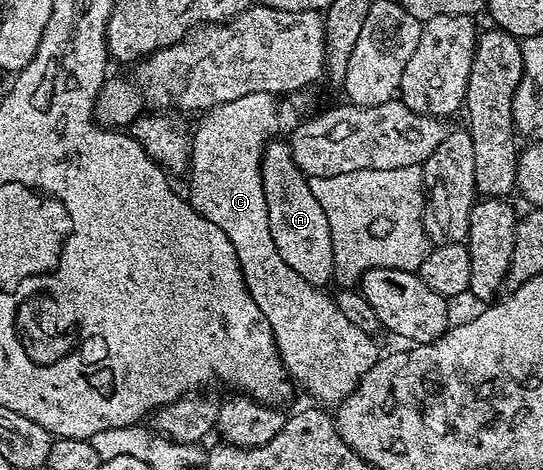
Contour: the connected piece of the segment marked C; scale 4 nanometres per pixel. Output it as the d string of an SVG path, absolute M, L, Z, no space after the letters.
M248 94L246 98L224 102L214 106L212 110L204 111L202 118L205 119L202 120L201 127L195 132L192 131L191 134L191 153L189 155L189 170L191 173L188 175L190 178L187 201L190 206L195 208L195 212L199 212L207 220L211 220L211 224L219 224L219 228L223 228L223 232L227 232L227 240L231 240L231 248L235 248L237 253L237 259L247 284L247 292L251 292L251 300L255 300L255 304L259 304L259 312L263 312L263 316L267 316L267 324L271 324L271 332L275 336L277 351L281 353L281 359L290 379L300 389L302 386L311 397L318 398L321 401L318 403L329 404L325 402L333 402L332 404L340 404L361 383L362 376L377 362L379 351L377 351L376 341L378 339L372 334L363 332L363 328L355 328L355 324L351 324L351 320L347 320L347 316L343 316L343 312L339 312L336 301L330 295L329 298L325 295L326 291L324 289L312 286L307 280L303 280L303 276L299 276L299 272L295 272L295 268L291 268L291 264L287 264L283 260L283 256L279 256L279 252L275 248L275 240L271 240L271 228L269 227L269 217L267 216L267 200L263 192L263 176L261 175L261 155L264 154L266 145L271 138L269 130L273 130L277 126L277 114L271 107L260 106L257 102L260 102L258 95Z

